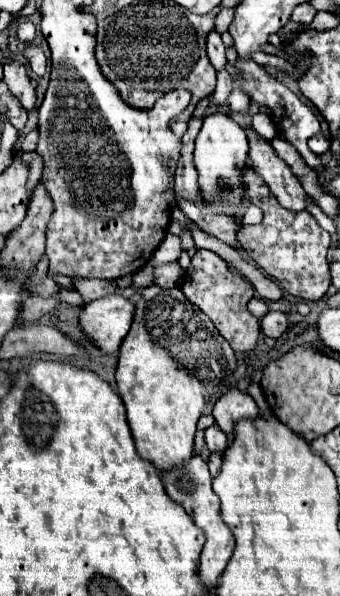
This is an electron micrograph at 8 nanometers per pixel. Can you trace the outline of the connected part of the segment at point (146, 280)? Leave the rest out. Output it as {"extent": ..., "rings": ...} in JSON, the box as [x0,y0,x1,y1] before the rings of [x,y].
{"extent":[117,264,154,298],"rings":[[[146,264],[144,268],[140,268],[140,270],[132,276],[132,280],[133,283],[130,287],[124,288],[123,290],[119,288],[117,293],[125,298],[130,298],[139,288],[144,288],[144,286],[152,286],[152,284],[154,284],[152,266],[150,266],[150,264]]]}

